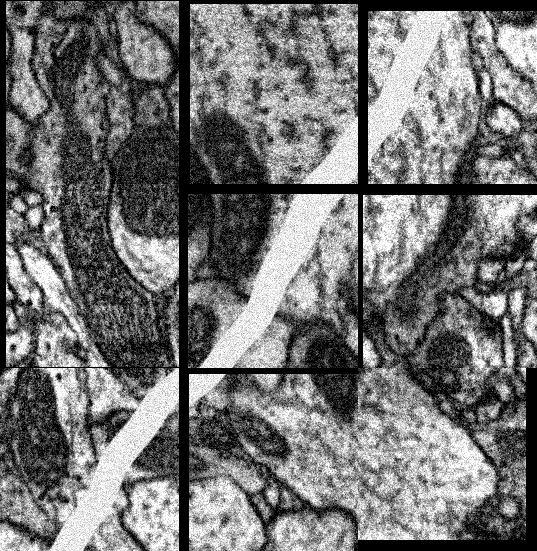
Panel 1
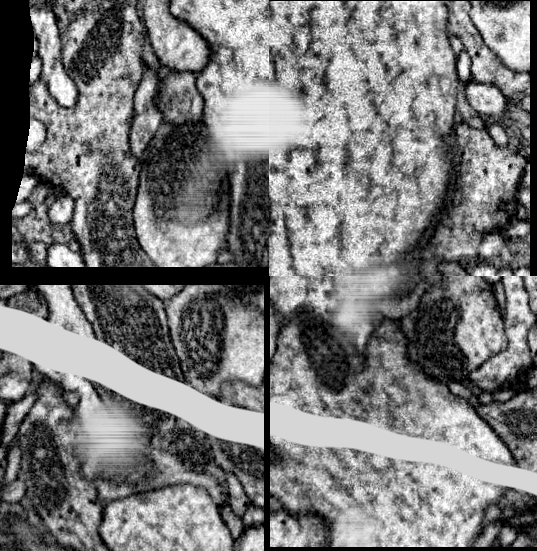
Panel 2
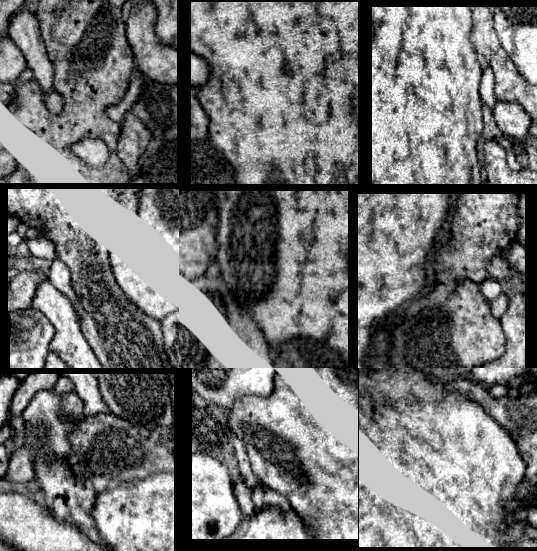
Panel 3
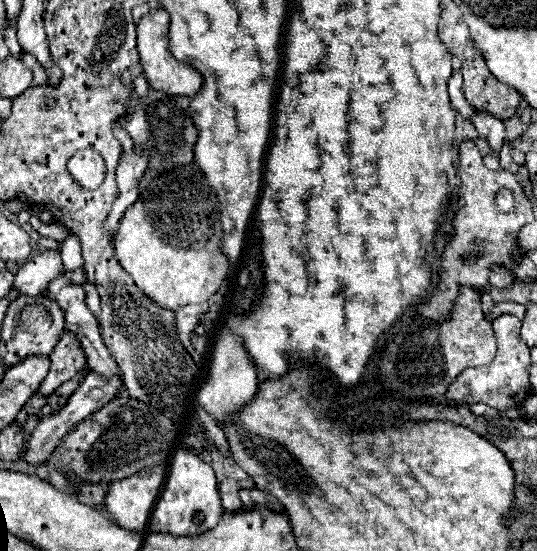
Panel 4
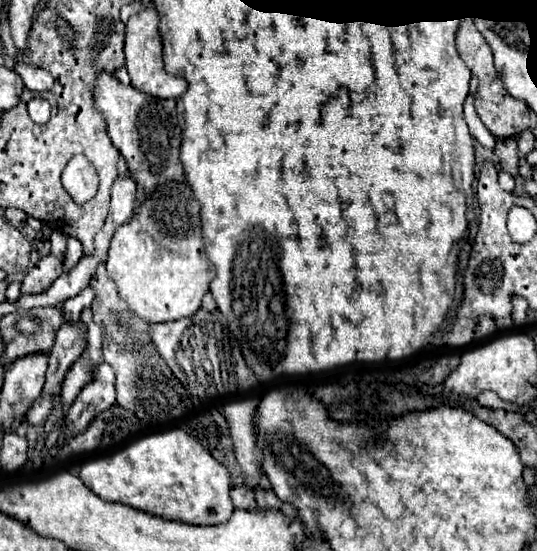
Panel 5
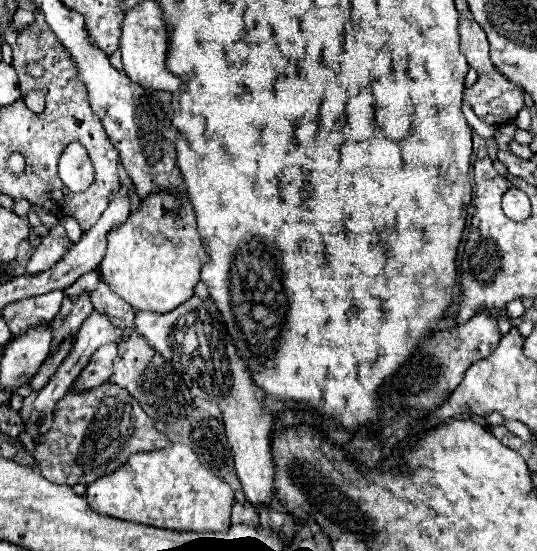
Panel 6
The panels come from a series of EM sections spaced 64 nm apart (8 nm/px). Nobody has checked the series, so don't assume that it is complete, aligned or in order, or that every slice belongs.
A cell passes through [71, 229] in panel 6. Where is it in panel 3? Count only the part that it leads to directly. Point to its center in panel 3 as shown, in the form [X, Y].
[60, 276]

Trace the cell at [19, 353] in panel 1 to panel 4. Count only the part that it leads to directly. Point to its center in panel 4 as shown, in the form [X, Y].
[17, 341]

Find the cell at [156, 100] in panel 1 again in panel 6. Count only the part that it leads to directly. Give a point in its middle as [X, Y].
[139, 121]

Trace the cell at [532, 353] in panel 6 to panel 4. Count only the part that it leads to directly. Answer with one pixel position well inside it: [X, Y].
[533, 324]

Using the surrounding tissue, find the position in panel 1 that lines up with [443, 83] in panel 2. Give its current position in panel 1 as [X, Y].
[468, 110]

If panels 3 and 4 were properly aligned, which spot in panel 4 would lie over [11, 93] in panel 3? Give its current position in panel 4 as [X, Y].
[16, 103]

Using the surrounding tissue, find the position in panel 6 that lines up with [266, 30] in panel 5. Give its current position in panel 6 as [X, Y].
[264, 23]

